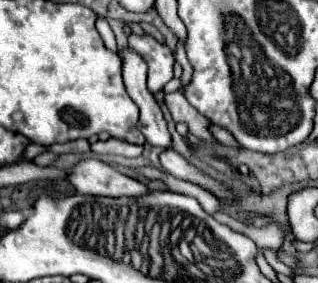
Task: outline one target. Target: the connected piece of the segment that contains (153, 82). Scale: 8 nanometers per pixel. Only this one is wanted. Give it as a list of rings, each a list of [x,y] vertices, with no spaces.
[[[128,35],[128,45],[134,49],[148,65],[148,89],[152,93],[162,91],[162,87],[172,79],[172,65],[174,65],[174,55],[172,51],[158,43],[152,35]]]

